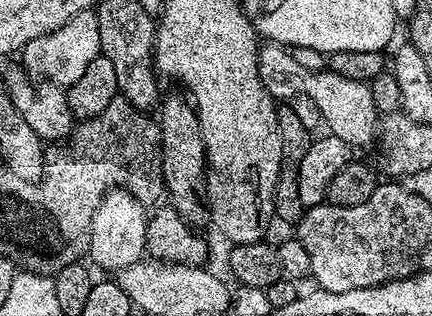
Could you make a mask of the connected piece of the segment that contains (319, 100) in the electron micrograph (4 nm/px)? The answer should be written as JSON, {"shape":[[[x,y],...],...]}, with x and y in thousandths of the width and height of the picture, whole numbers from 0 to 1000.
{"shape":[[[616,136],[600,152],[597,222],[611,275],[646,323],[671,326],[678,323],[678,307],[708,304],[676,332],[708,408],[734,411],[736,380],[748,370],[764,405],[757,411],[771,430],[796,440],[796,453],[815,465],[856,459],[863,446],[868,456],[870,424],[880,408],[880,361],[863,332],[861,288],[850,259],[796,250],[762,225],[713,225],[713,212],[685,199],[678,165],[664,146],[641,136]]]}

